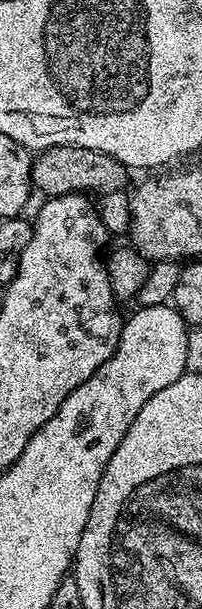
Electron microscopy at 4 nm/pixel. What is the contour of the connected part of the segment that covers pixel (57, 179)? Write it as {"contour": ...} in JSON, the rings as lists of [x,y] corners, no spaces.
{"contour":[[[51,146],[49,150],[39,151],[32,164],[32,189],[44,193],[45,199],[66,196],[67,194],[86,194],[99,196],[106,192],[118,192],[127,187],[129,167],[122,165],[114,156],[98,152],[94,148],[77,146]]]}

